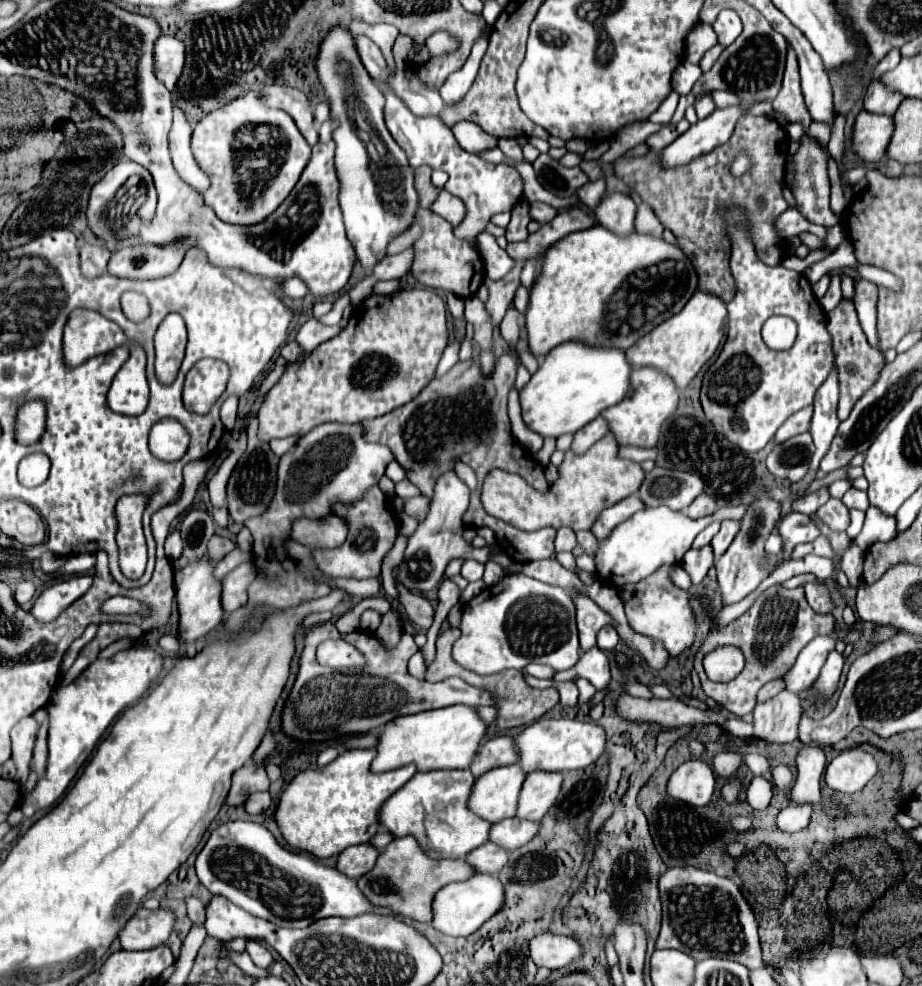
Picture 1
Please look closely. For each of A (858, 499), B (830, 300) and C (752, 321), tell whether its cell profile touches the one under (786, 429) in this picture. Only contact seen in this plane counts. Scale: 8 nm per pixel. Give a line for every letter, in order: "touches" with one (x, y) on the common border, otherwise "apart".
A: apart
B: apart
C: touches (786, 419)

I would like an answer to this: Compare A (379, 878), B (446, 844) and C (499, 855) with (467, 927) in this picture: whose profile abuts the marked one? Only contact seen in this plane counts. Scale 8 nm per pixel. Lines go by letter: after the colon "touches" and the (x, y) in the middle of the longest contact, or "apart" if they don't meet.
A: touches (443, 887)
B: apart
C: touches (485, 873)

